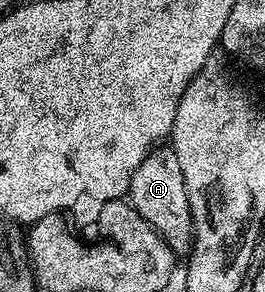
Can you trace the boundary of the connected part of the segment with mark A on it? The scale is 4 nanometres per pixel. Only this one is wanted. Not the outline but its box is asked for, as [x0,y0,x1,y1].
[128,145,193,253]

